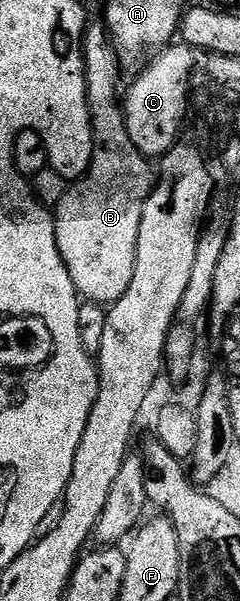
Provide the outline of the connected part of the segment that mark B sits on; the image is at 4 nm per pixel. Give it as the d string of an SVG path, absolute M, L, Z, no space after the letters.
M87 25L82 35L82 59L85 62L86 100L90 109L90 124L94 155L92 164L81 178L67 189L65 196L57 202L53 211L56 248L72 276L72 284L85 301L99 304L112 304L120 300L132 280L134 261L136 260L136 240L140 230L140 216L144 204L154 186L156 177L152 166L149 166L147 155L141 154L128 136L126 116L120 105L120 88L118 90L118 65L120 59L105 25Z

